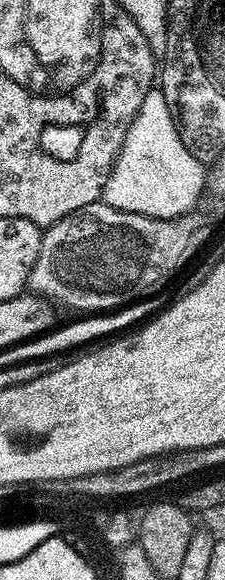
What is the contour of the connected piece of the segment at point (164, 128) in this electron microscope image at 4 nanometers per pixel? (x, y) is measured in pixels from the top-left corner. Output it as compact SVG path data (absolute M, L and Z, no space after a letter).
M160 87L150 88L143 104L133 115L114 158L103 189L104 203L124 212L138 212L151 218L173 218L198 207L197 198L206 182L207 172L202 161L196 160L191 150L183 146L183 138L179 138L167 98L163 98Z

